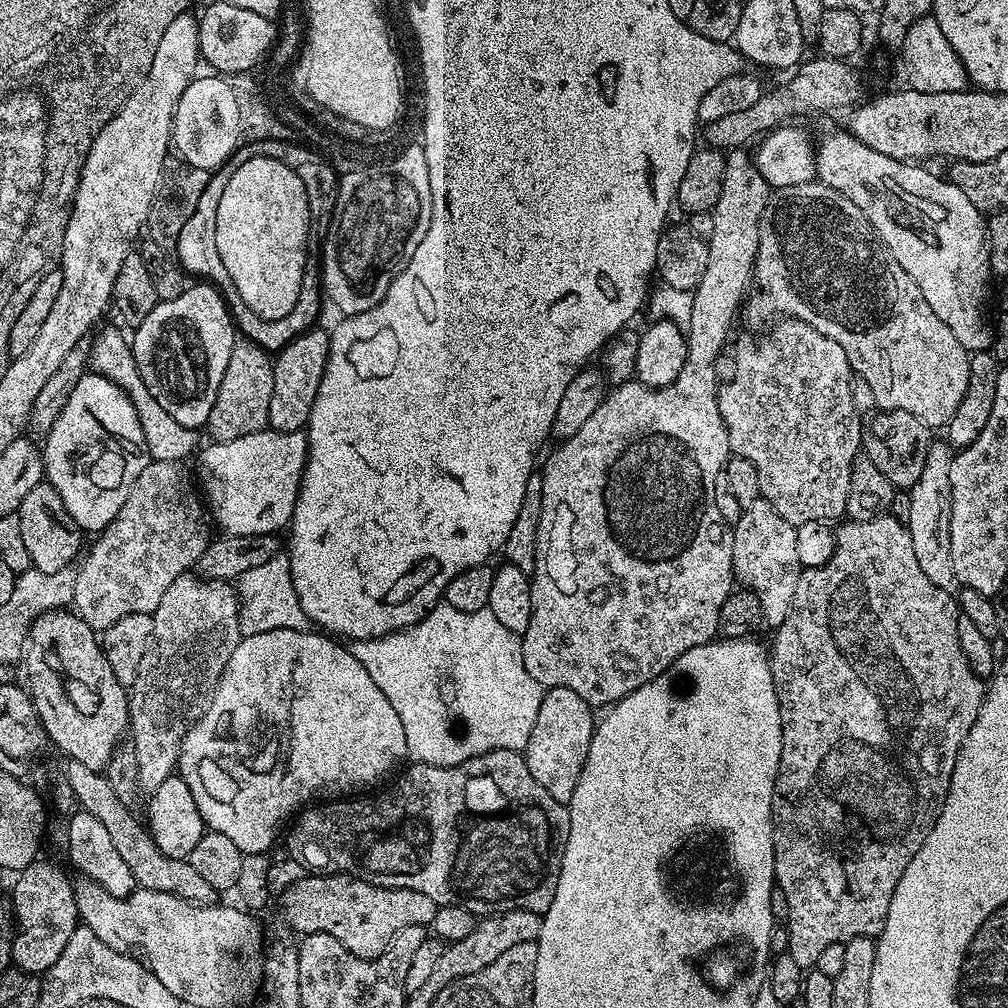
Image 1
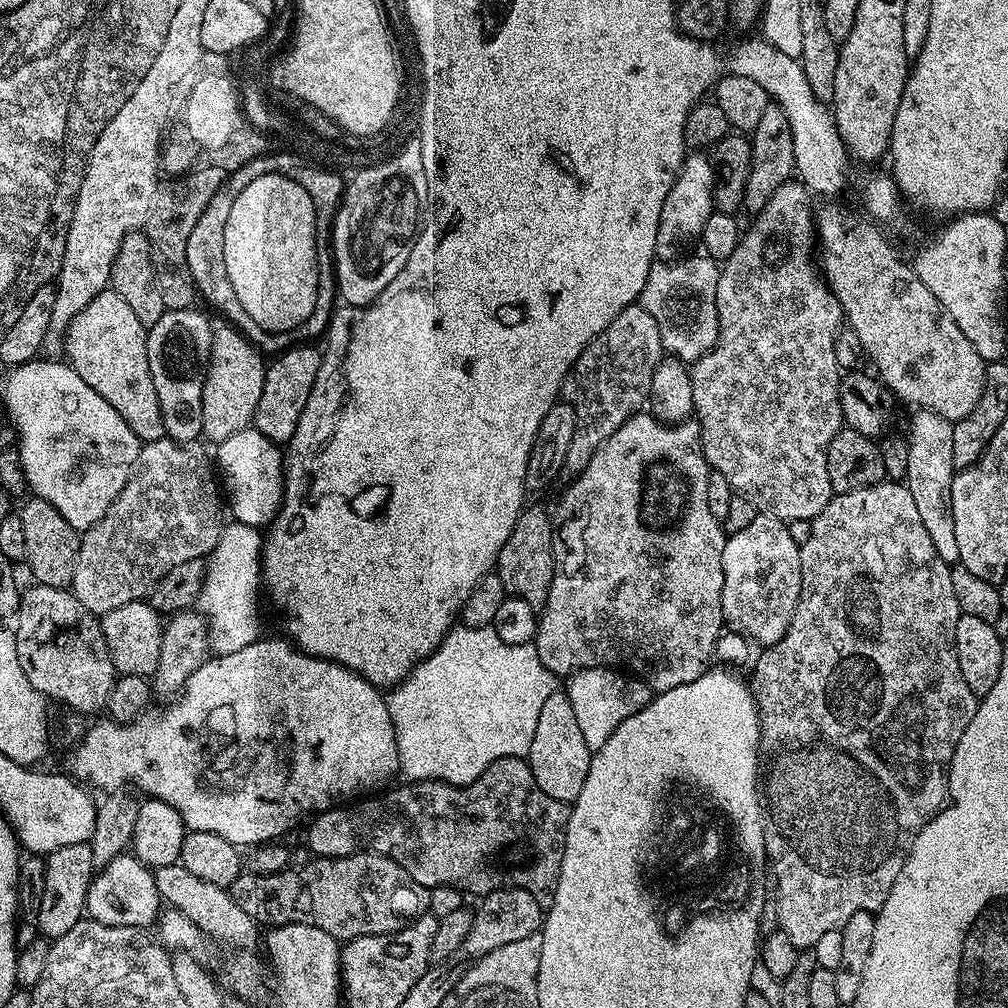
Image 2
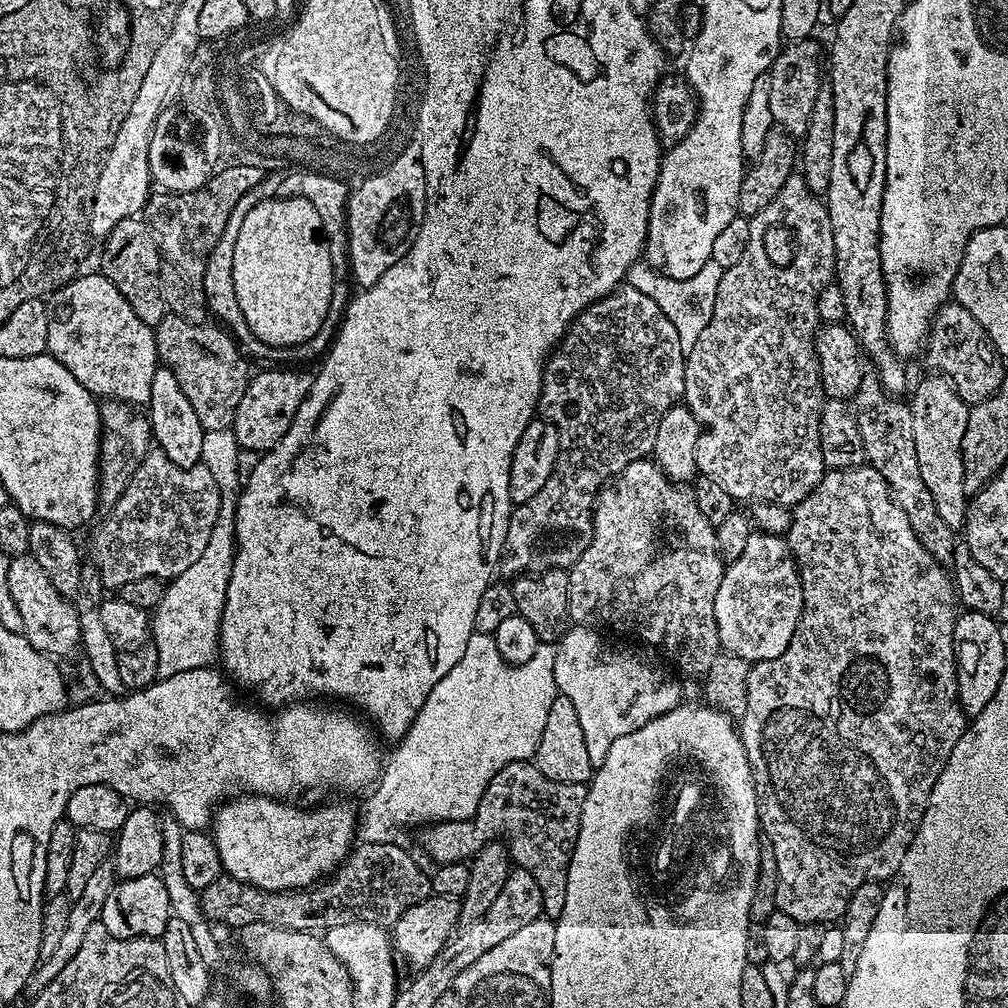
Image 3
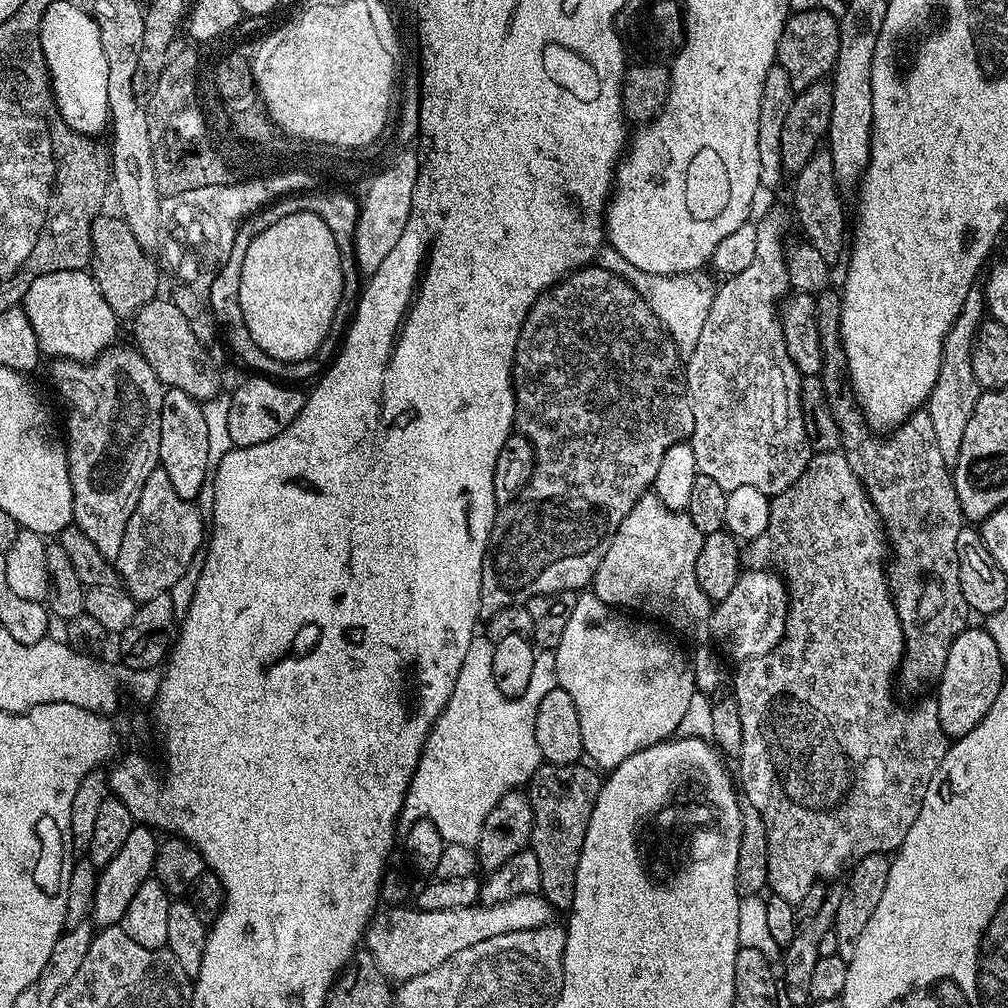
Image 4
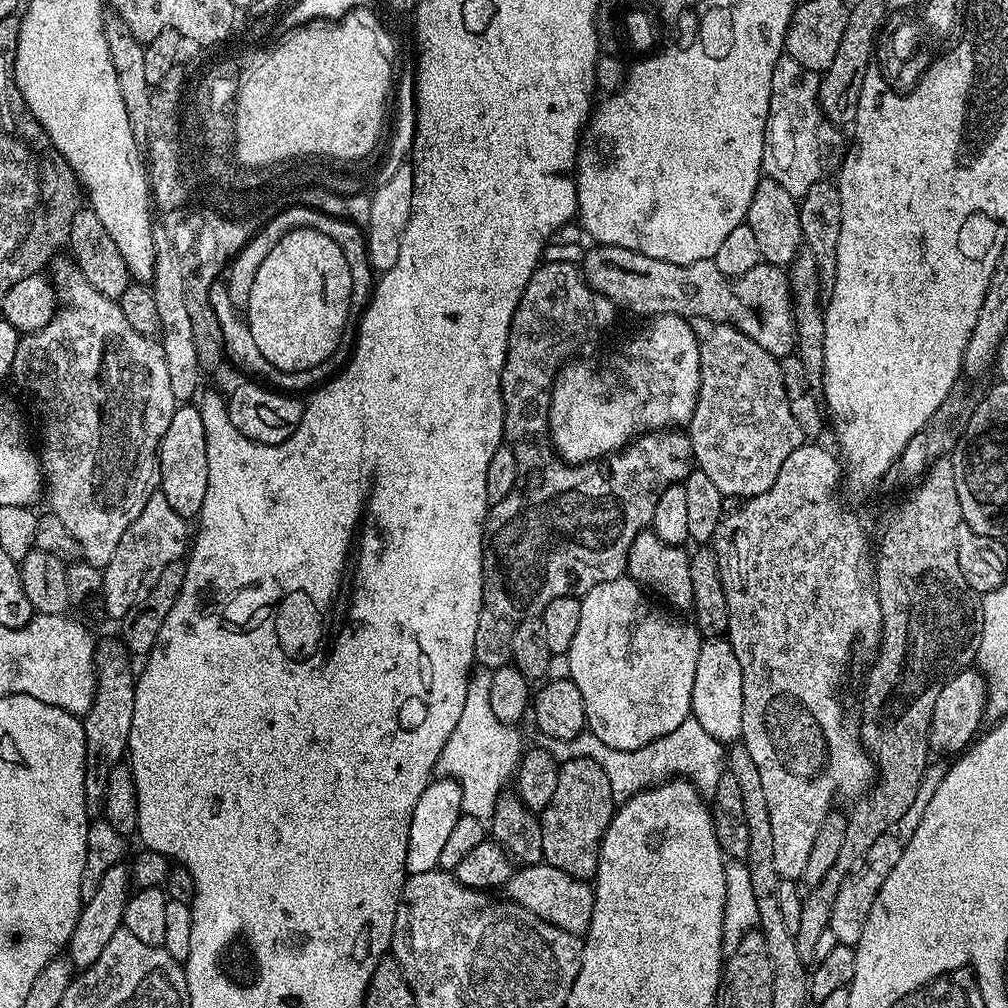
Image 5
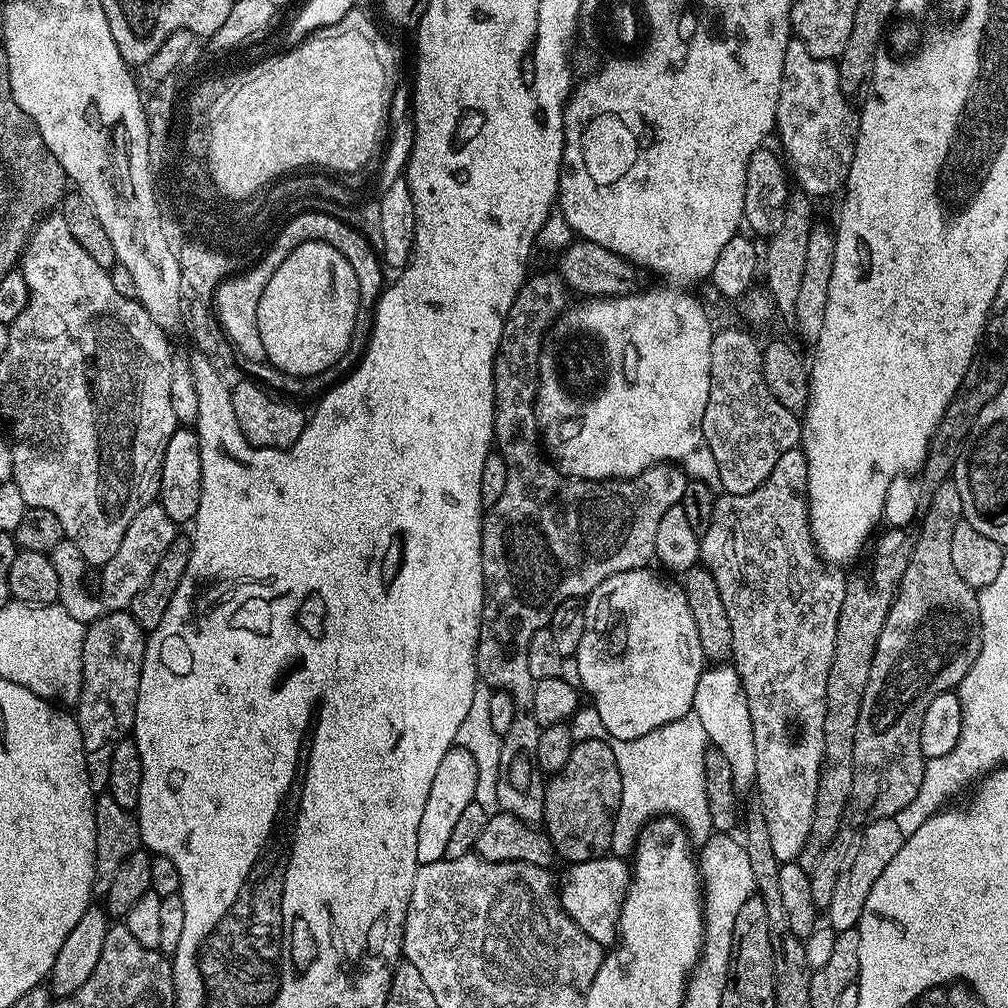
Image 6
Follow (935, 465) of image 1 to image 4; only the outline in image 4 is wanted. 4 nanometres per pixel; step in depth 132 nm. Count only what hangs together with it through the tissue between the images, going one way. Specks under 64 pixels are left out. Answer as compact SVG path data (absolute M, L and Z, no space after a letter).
M973 286L970 294L966 294L966 302L962 302L962 310L952 324L950 334L946 334L938 382L934 384L934 390L928 395L926 411L930 422L934 422L934 438L938 438L938 448L942 450L942 458L950 466L955 465L958 458L958 450L962 446L962 434L966 434L966 422L970 422L970 414L974 414L974 406L982 391L980 383L974 376L972 348L976 345L976 334L985 319L984 293L979 287Z

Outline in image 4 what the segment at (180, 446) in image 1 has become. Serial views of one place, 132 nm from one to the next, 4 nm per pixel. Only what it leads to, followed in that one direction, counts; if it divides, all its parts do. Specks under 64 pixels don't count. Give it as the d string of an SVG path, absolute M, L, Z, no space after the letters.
M58 270L34 278L22 307L26 318L30 318L30 326L34 326L38 346L45 357L87 362L113 347L118 317L92 281L91 271Z

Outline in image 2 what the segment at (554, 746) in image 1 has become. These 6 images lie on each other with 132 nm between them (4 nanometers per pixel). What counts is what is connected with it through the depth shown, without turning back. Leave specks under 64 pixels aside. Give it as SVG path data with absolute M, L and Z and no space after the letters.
M557 690L546 698L542 711L538 713L538 726L534 730L534 742L530 742L530 750L526 757L530 770L534 774L534 782L550 798L558 798L565 802L574 802L578 794L582 794L582 786L586 786L586 774L590 774L591 750L582 739L582 730L578 727L578 718L574 714L574 706L570 706L567 691Z

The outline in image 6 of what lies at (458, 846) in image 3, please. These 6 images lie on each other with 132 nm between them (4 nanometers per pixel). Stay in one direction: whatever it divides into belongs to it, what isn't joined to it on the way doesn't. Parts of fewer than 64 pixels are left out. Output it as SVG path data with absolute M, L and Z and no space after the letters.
M607 739L581 740L570 750L570 756L561 768L555 769L552 781L544 784L544 816L543 823L549 839L554 843L555 855L570 860L573 865L587 860L596 860L605 855L611 846L611 831L614 830L615 816L619 812L622 801L622 777L618 770L613 745Z

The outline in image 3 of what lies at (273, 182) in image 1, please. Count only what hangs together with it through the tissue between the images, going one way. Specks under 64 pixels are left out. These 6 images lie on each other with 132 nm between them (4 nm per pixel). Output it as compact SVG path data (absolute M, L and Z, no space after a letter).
M306 198L263 200L244 215L238 242L234 242L234 289L238 307L254 332L254 338L275 348L295 349L306 342L306 338L314 338L316 329L326 318L326 310L330 310L330 294L335 281L330 250L324 241L322 218L318 218L318 210L314 210Z

